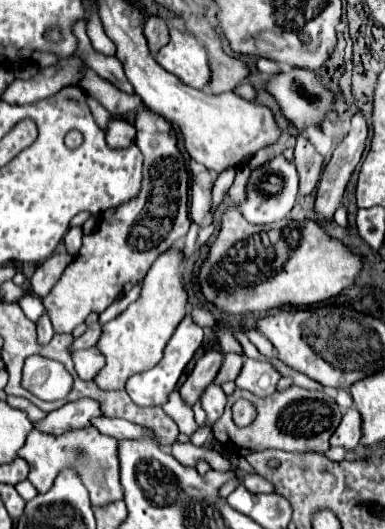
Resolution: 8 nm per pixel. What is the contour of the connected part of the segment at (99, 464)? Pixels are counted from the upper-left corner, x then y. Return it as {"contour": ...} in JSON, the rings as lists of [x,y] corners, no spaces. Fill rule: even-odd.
{"contour":[[[94,426],[82,428],[82,430],[70,430],[62,436],[44,434],[38,430],[32,430],[18,452],[20,458],[24,458],[30,464],[28,480],[38,490],[38,494],[44,494],[56,480],[56,474],[64,468],[76,470],[80,474],[80,480],[84,482],[92,506],[108,506],[116,500],[122,500],[122,486],[120,486],[120,464],[116,458],[118,440],[112,436],[100,434],[100,430],[94,430]]]}

